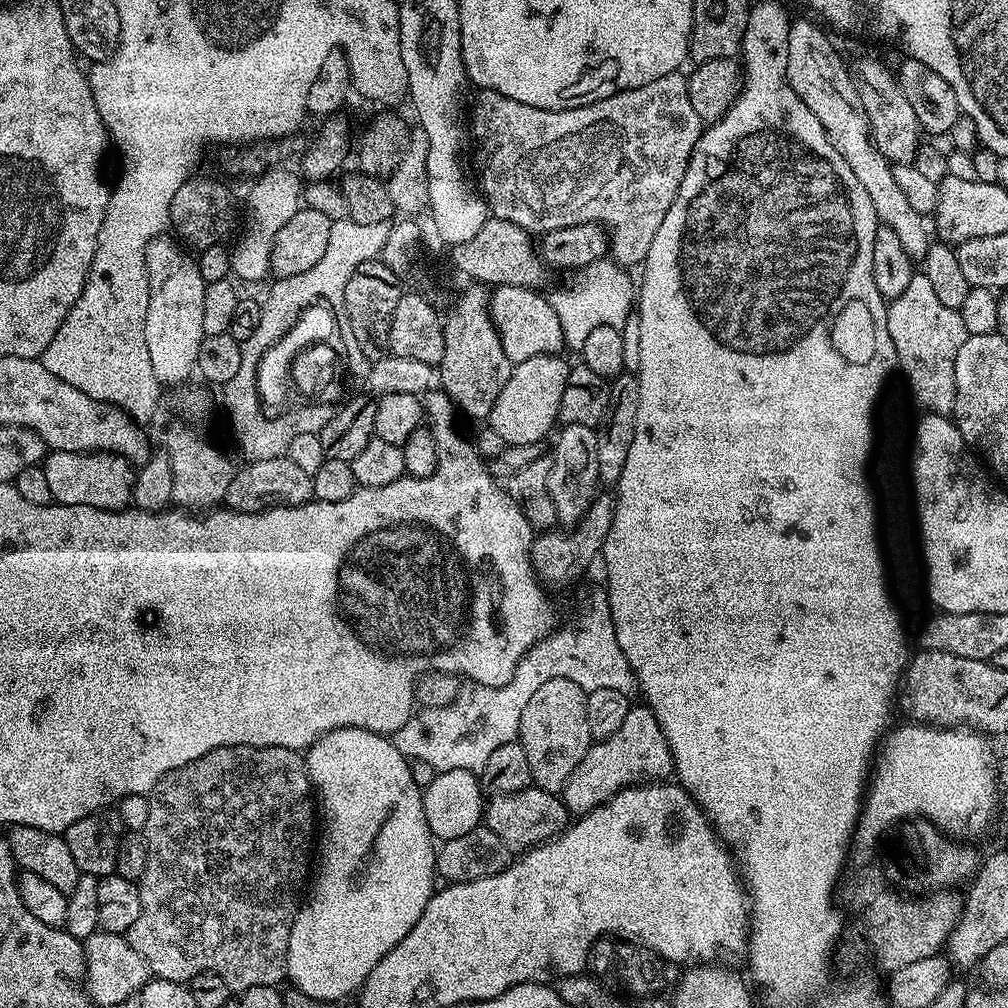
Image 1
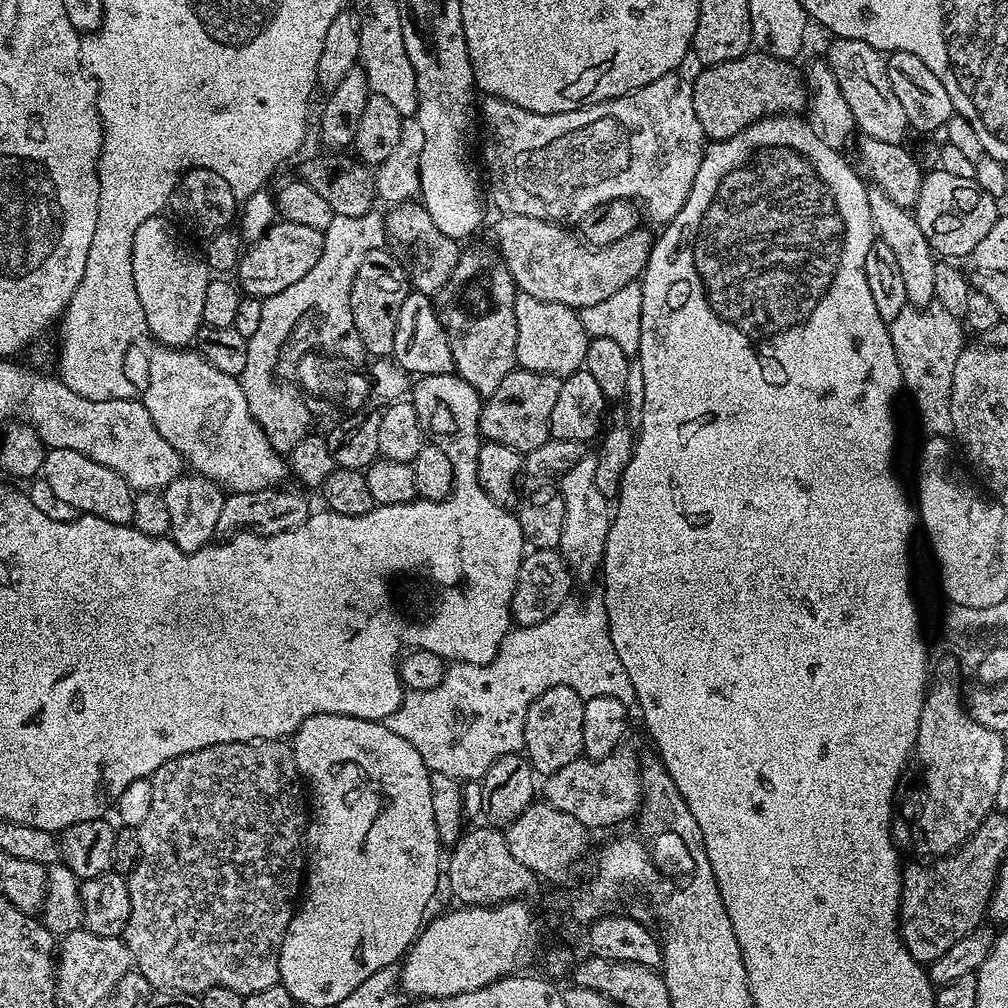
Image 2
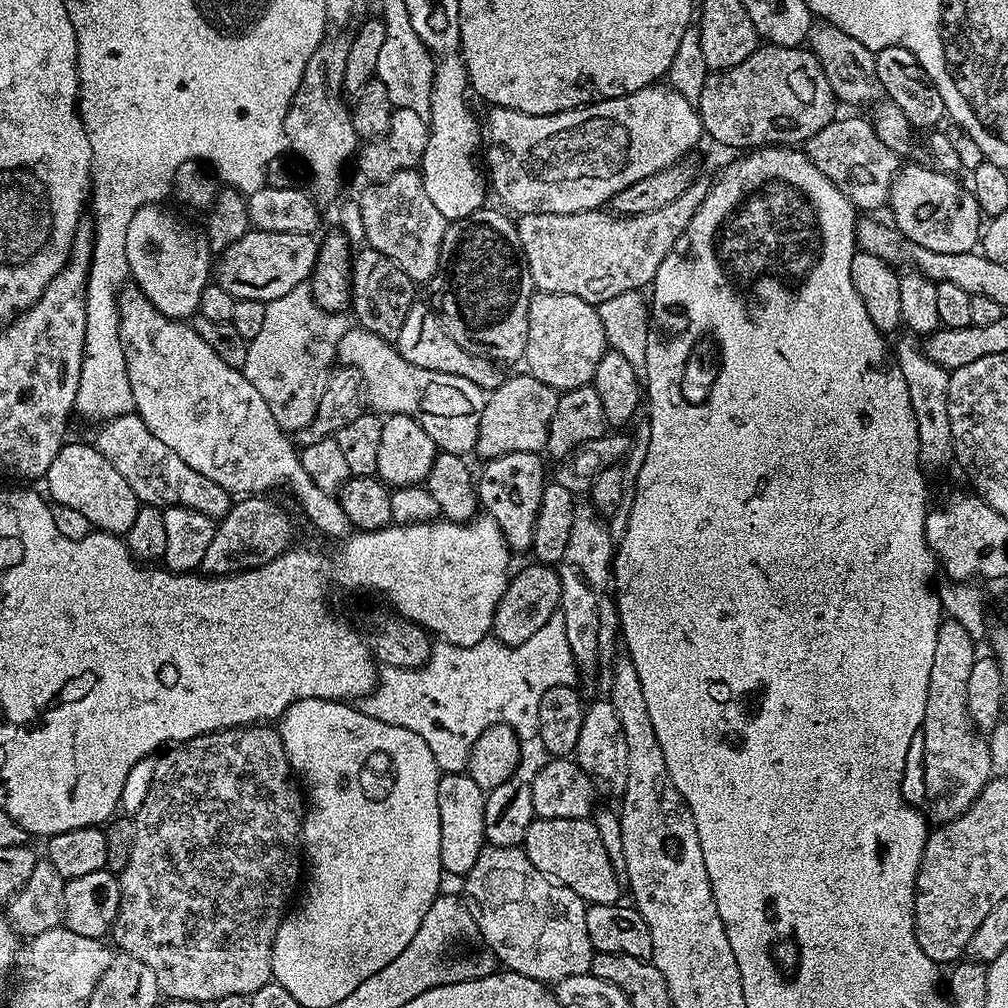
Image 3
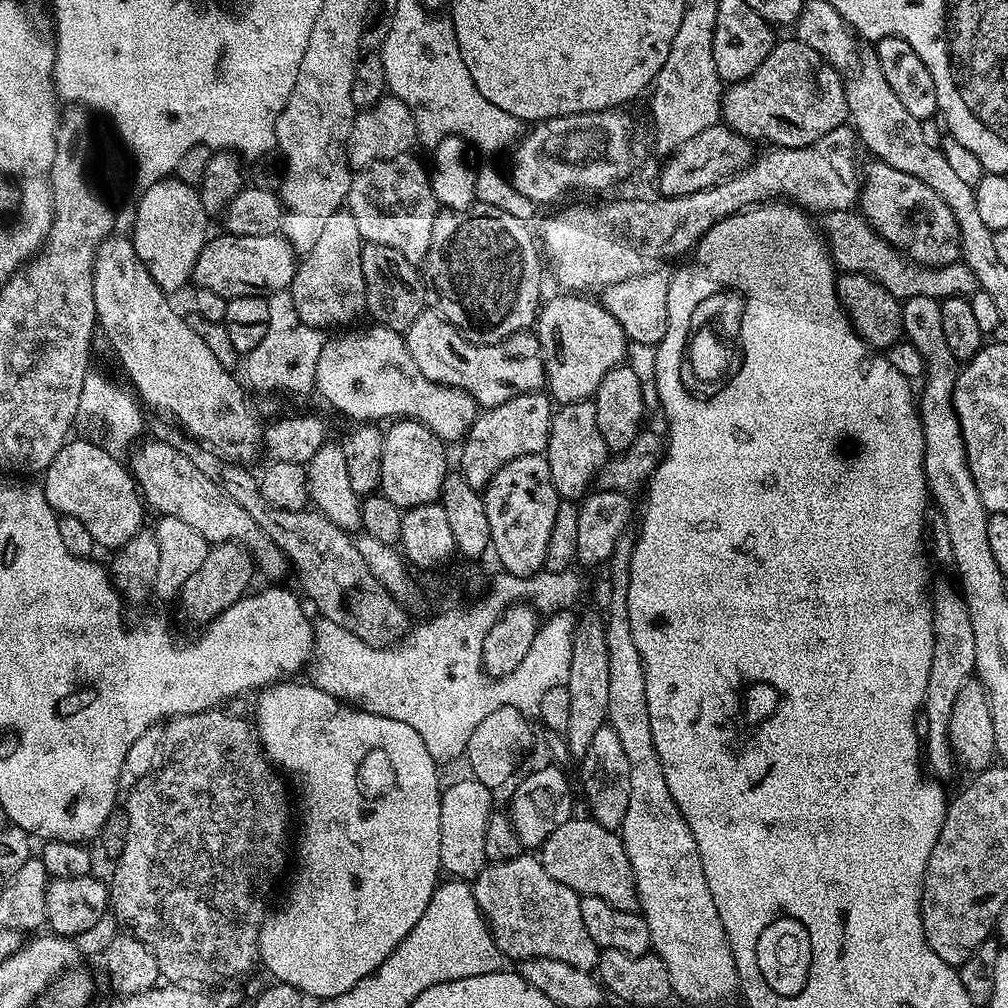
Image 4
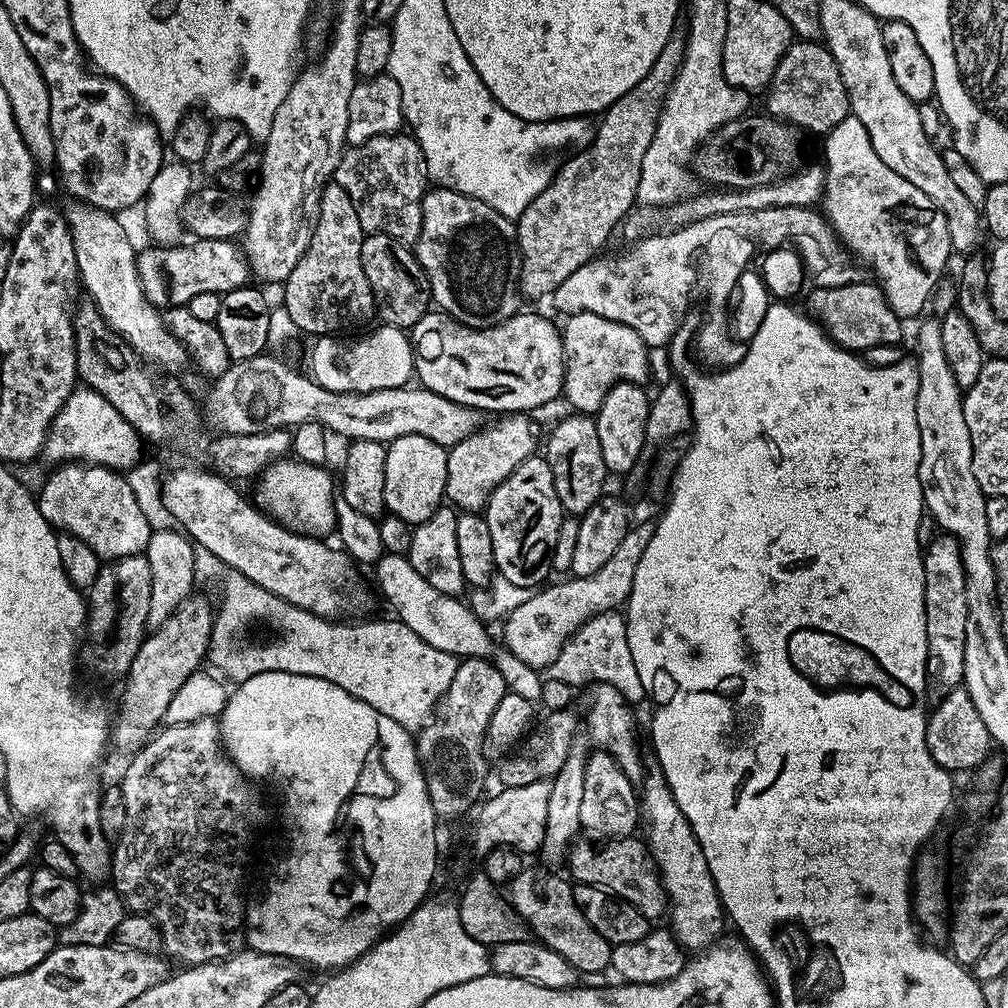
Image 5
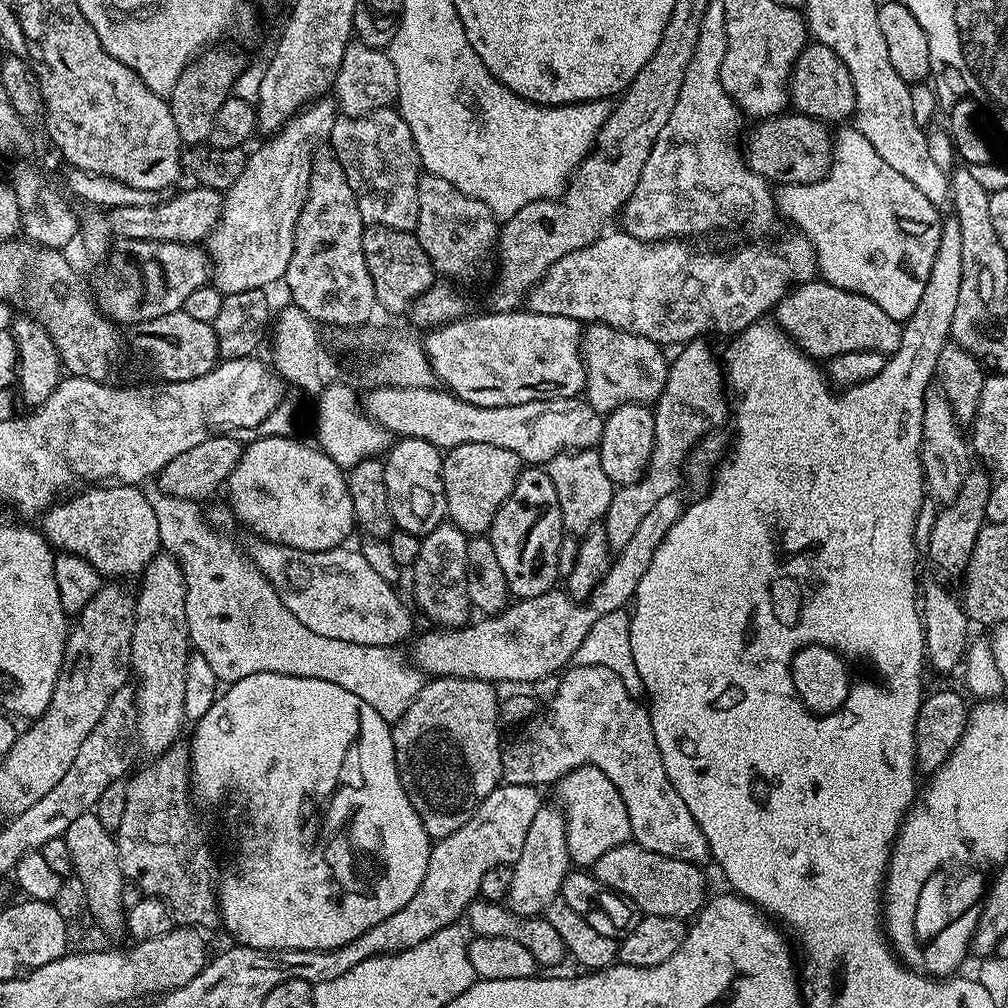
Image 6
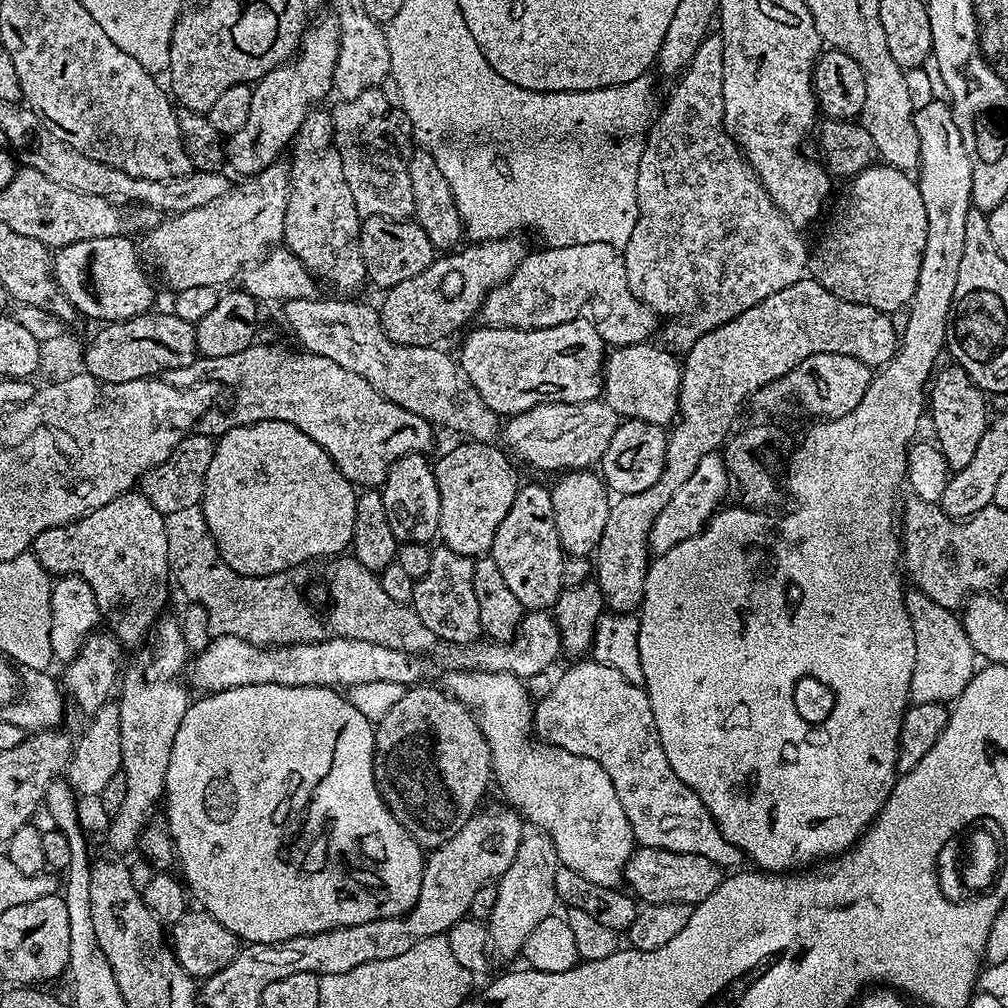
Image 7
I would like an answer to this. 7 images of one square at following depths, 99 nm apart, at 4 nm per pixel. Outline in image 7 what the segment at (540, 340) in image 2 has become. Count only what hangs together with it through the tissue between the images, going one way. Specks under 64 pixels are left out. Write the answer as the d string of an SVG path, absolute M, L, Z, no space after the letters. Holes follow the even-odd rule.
M652 342L631 344L621 348L613 347L607 353L604 362L604 390L602 399L610 405L620 417L629 420L641 420L661 426L668 426L677 419L680 403L680 369L681 361L671 356L673 353L667 347L655 348Z

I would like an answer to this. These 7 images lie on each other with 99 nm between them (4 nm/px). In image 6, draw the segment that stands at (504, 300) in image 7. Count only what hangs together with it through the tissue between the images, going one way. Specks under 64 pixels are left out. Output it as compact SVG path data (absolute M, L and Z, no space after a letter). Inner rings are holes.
M623 230L605 231L598 239L588 248L579 248L570 254L566 254L566 258L558 258L558 262L554 262L554 266L550 266L542 279L532 287L532 291L526 297L526 308L529 312L537 312L538 314L554 314L562 318L574 318L581 322L591 322L594 324L609 324L611 328L621 328L623 332L633 332L647 340L653 340L655 344L661 346L672 342L680 342L687 344L690 340L699 340L707 337L707 332L728 332L727 334L735 334L743 332L744 329L752 327L761 318L773 311L774 305L779 301L782 295L780 284L776 280L772 280L772 259L775 258L776 252L772 248L763 248L760 244L752 244L749 248L744 248L741 252L736 252L733 256L719 256L716 252L699 252L696 248L691 248L691 243L679 240L639 240L630 235L629 232Z

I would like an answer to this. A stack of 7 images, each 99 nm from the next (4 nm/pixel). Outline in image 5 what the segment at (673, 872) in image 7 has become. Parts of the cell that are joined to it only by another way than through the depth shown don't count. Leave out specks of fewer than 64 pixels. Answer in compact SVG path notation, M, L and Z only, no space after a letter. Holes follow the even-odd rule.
M580 838L573 843L567 857L566 865L572 871L571 879L576 884L598 886L612 893L619 900L630 902L649 922L656 922L666 912L666 897L660 884L660 874L648 852L648 845L640 838L621 838L607 842L592 843Z

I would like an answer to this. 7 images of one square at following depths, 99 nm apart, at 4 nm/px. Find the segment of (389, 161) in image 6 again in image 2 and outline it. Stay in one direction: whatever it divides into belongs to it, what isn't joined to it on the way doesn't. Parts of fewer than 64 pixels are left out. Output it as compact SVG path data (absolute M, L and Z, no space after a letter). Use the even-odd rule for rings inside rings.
M423 203L393 204L387 211L384 216L387 247L404 265L409 285L415 291L435 297L436 293L442 290L442 286L450 282L450 274L454 274L454 266L458 266L461 245L454 238L446 238L446 234L442 234L442 230L434 226L434 218L430 218Z

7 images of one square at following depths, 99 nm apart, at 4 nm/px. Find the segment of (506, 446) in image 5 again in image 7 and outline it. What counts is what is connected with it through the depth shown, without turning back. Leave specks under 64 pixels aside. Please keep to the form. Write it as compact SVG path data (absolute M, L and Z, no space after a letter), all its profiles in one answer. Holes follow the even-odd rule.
M492 442L460 443L464 444L450 449L434 464L440 499L438 536L443 547L463 556L479 558L492 551L494 534L516 497L518 479L508 461L509 453L503 447L495 448L497 445Z

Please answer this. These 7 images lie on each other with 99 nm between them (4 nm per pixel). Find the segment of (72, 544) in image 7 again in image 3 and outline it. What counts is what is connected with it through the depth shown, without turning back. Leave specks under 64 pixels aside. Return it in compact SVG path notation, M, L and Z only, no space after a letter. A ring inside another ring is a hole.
M65 442L58 450L54 462L50 462L50 470L46 477L47 495L55 503L70 506L70 510L78 510L85 516L93 529L110 532L114 536L123 537L134 526L134 518L142 507L136 499L134 490L126 483L126 478L106 462L106 458L91 443L72 444Z

